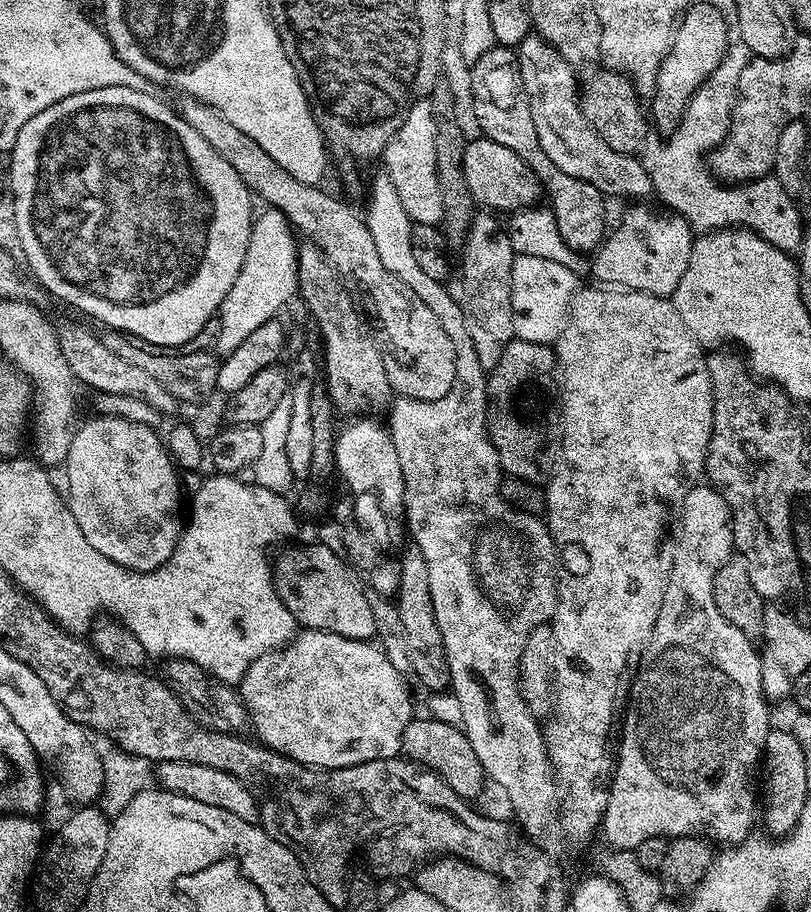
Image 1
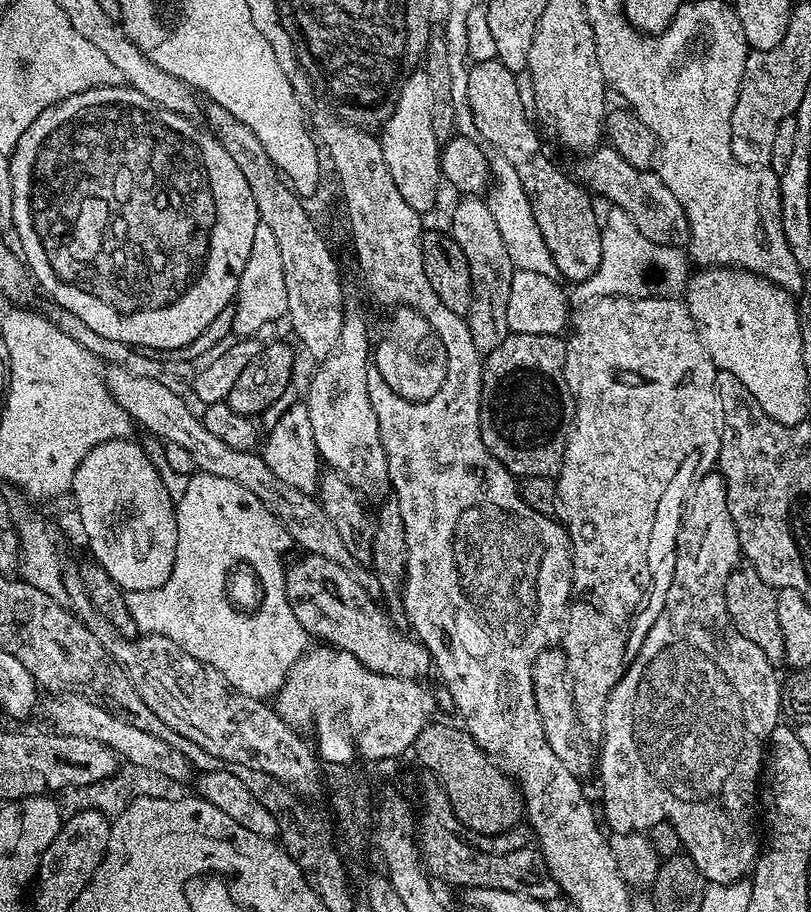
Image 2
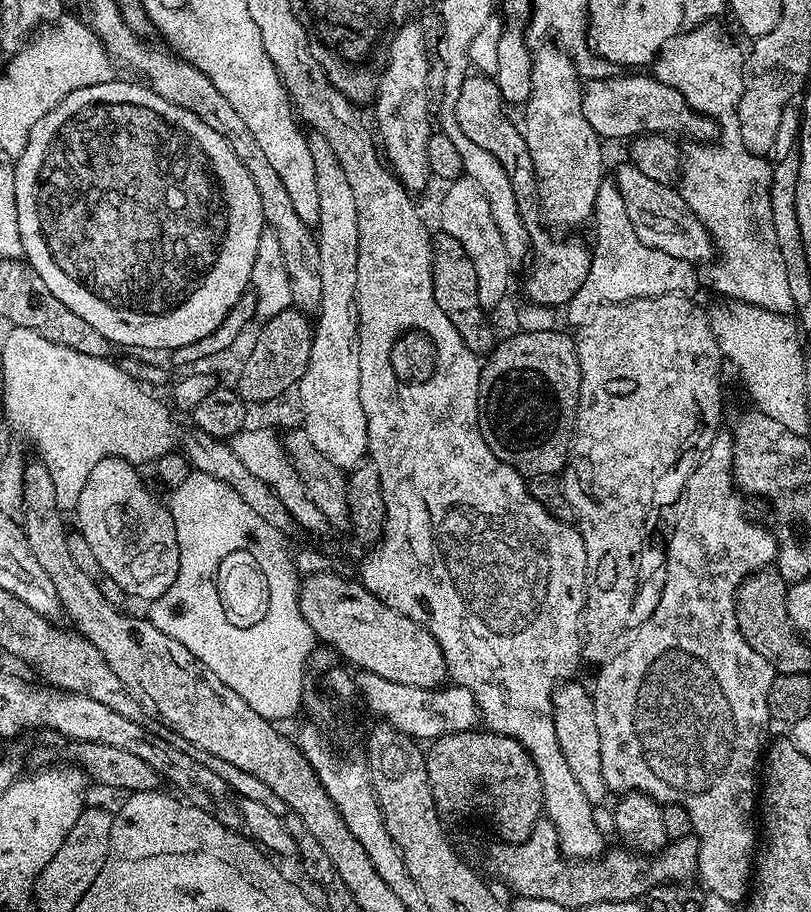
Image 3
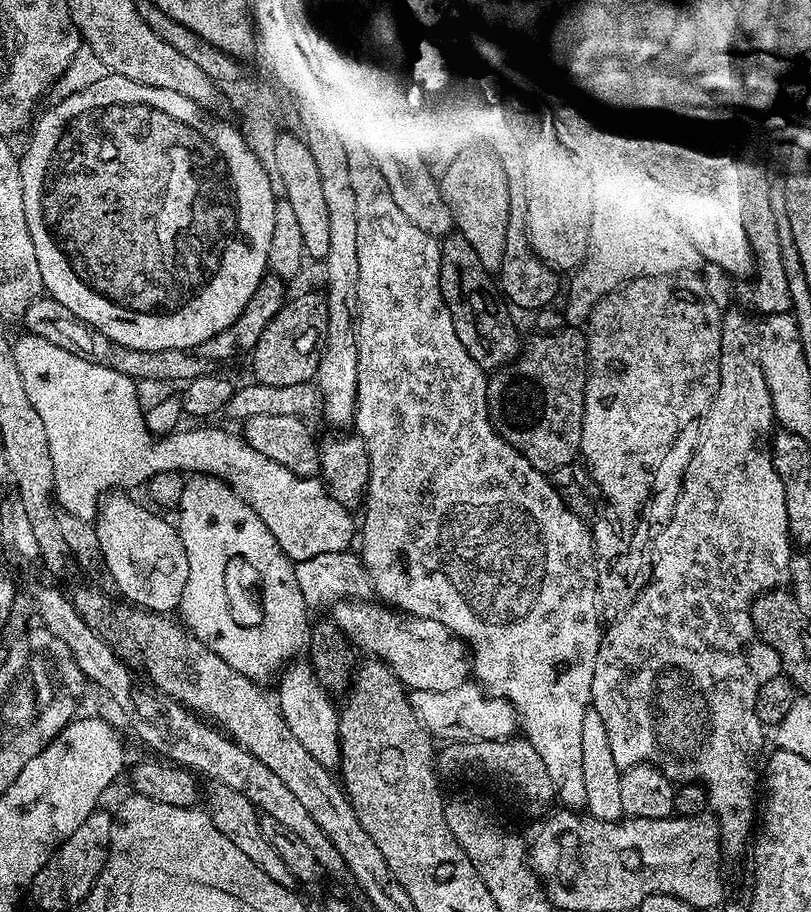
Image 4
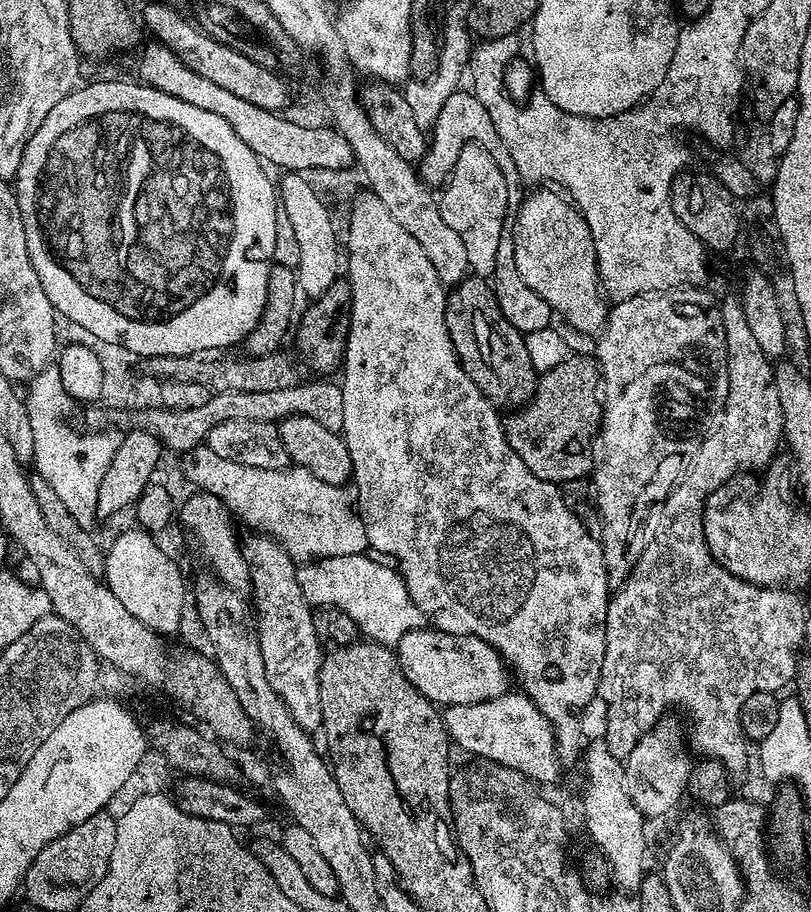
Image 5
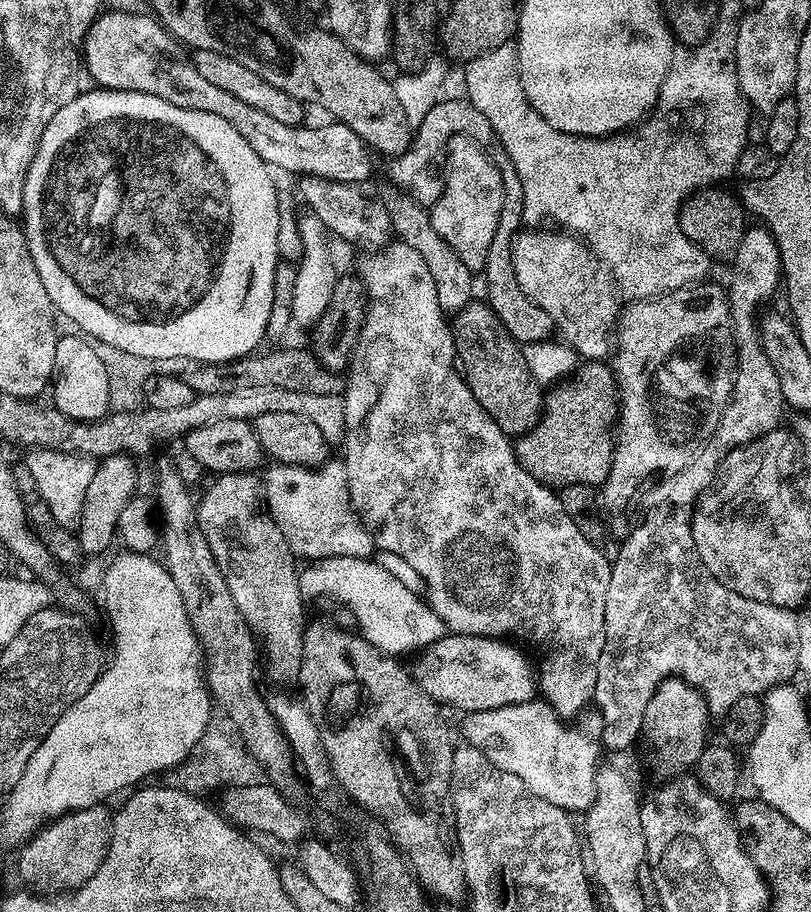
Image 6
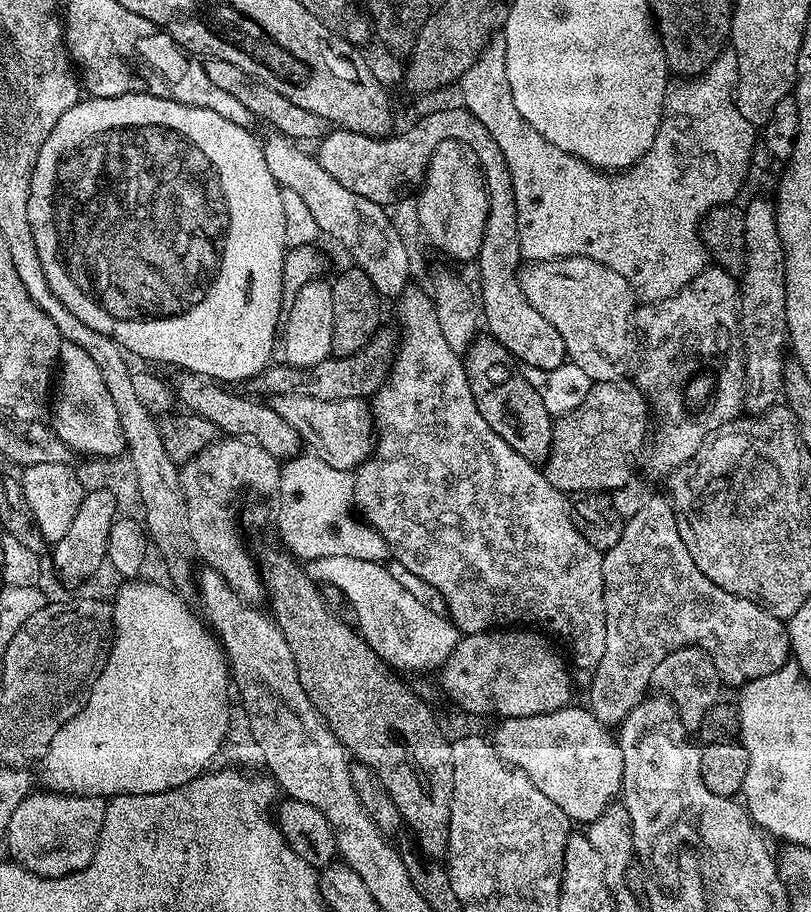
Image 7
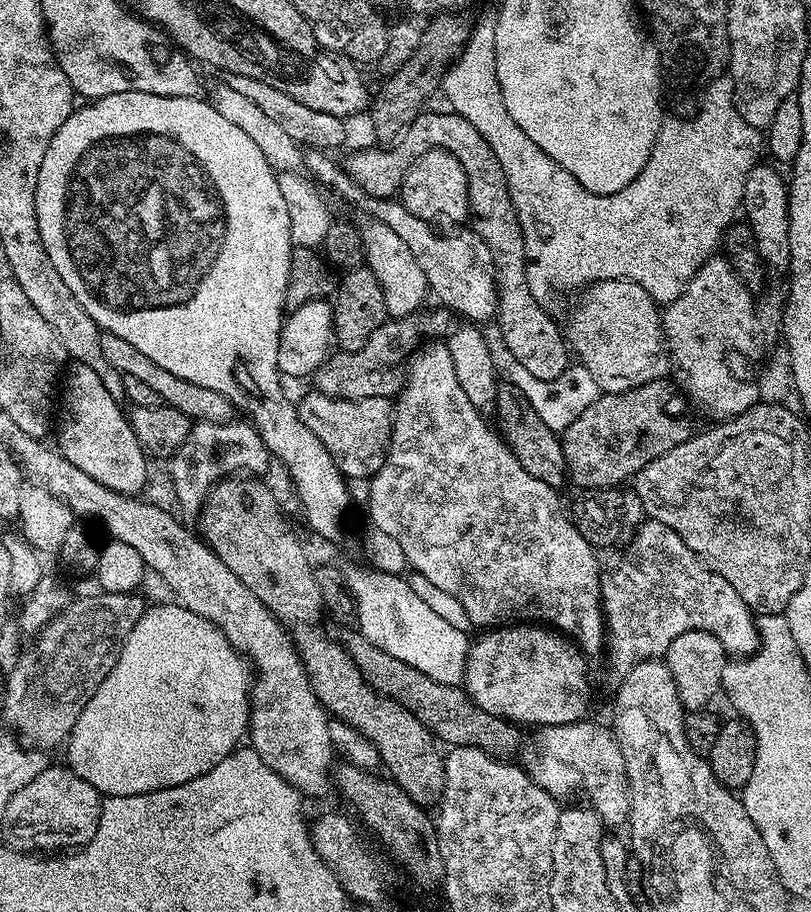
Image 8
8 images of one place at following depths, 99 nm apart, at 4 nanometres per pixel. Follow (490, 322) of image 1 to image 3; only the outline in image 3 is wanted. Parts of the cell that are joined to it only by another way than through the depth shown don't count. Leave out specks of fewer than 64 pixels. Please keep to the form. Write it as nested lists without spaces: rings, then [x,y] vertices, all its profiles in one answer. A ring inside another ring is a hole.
[[[459,178],[447,185],[444,197],[440,200],[439,231],[450,234],[456,239],[466,254],[470,254],[470,262],[474,262],[474,274],[478,274],[478,302],[486,310],[492,310],[508,296],[508,283],[512,280],[514,263],[507,257],[505,243],[498,232],[496,221],[490,214],[490,204],[482,190],[469,178]]]

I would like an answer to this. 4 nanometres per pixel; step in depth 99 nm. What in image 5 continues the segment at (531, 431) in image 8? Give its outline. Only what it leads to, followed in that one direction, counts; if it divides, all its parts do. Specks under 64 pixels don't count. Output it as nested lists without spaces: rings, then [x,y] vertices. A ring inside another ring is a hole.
[[[469,274],[447,293],[446,330],[450,334],[456,357],[466,370],[470,382],[474,382],[478,390],[482,390],[482,394],[491,404],[495,404],[500,410],[515,410],[528,403],[528,399],[536,392],[538,371],[530,360],[529,351],[526,350],[525,333],[506,322],[496,301],[493,285],[485,277]]]

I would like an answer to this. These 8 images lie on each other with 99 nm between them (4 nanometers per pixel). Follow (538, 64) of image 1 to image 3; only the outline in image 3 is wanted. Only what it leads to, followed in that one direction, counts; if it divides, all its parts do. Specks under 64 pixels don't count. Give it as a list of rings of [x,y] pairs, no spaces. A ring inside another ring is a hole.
[[[624,162],[617,170],[614,183],[620,199],[625,203],[630,222],[633,223],[634,233],[646,246],[662,250],[671,257],[684,259],[695,266],[713,259],[712,235],[706,230],[706,226],[702,226],[694,210],[686,206],[686,202],[673,185],[646,178],[646,174],[642,174],[642,170],[638,170],[630,162]]]

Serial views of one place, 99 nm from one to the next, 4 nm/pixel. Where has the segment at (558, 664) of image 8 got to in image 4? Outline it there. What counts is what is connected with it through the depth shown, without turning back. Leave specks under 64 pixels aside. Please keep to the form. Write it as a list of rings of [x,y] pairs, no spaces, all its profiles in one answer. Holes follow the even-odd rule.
[[[338,600],[330,608],[330,619],[352,647],[365,657],[381,660],[405,689],[454,690],[470,676],[470,652],[460,637],[434,618],[418,618],[373,602]]]

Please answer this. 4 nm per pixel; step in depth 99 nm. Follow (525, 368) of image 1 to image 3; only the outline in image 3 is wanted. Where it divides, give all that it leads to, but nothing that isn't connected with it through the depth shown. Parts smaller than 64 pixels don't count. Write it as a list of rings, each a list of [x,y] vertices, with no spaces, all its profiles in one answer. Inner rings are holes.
[[[521,330],[514,331],[513,336],[508,336],[499,341],[496,347],[487,355],[483,361],[480,370],[480,385],[478,386],[478,422],[482,430],[482,438],[486,442],[486,446],[490,446],[490,450],[494,450],[494,454],[502,462],[507,464],[520,473],[525,478],[533,476],[556,476],[563,473],[564,466],[568,462],[568,453],[572,446],[572,433],[576,431],[576,407],[578,406],[578,398],[580,397],[580,363],[578,362],[578,354],[576,353],[576,342],[571,335],[560,330],[548,332],[524,332]]]

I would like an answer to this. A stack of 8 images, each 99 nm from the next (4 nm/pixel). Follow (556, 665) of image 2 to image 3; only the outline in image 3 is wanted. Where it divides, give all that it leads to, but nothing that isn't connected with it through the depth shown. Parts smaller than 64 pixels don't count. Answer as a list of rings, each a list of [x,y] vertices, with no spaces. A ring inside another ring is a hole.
[[[576,678],[564,681],[553,695],[554,730],[558,734],[558,746],[562,746],[562,754],[566,756],[566,763],[574,773],[582,794],[586,794],[594,806],[600,806],[604,799],[609,799],[610,793],[606,778],[602,778],[602,742],[598,742],[598,718],[594,718],[591,691],[583,688],[578,681]]]

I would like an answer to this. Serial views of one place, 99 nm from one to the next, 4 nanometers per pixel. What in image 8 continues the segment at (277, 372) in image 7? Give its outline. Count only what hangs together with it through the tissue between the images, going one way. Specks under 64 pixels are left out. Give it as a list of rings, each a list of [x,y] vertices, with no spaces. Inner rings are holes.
[[[443,306],[435,307],[411,312],[408,316],[385,319],[384,323],[378,326],[378,330],[374,330],[374,334],[370,334],[370,338],[358,350],[333,351],[314,373],[315,391],[339,400],[395,397],[404,386],[406,375],[404,367],[412,353],[425,342],[447,337],[454,327],[453,313]]]

